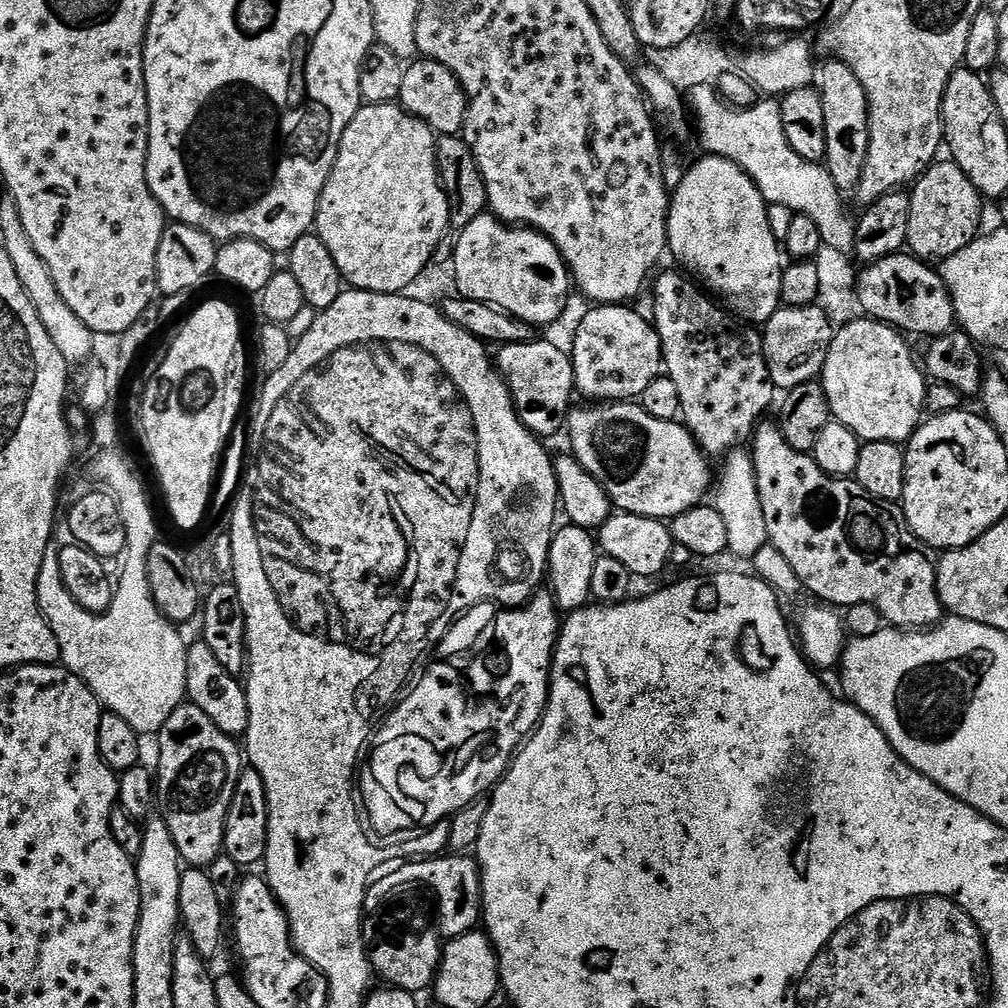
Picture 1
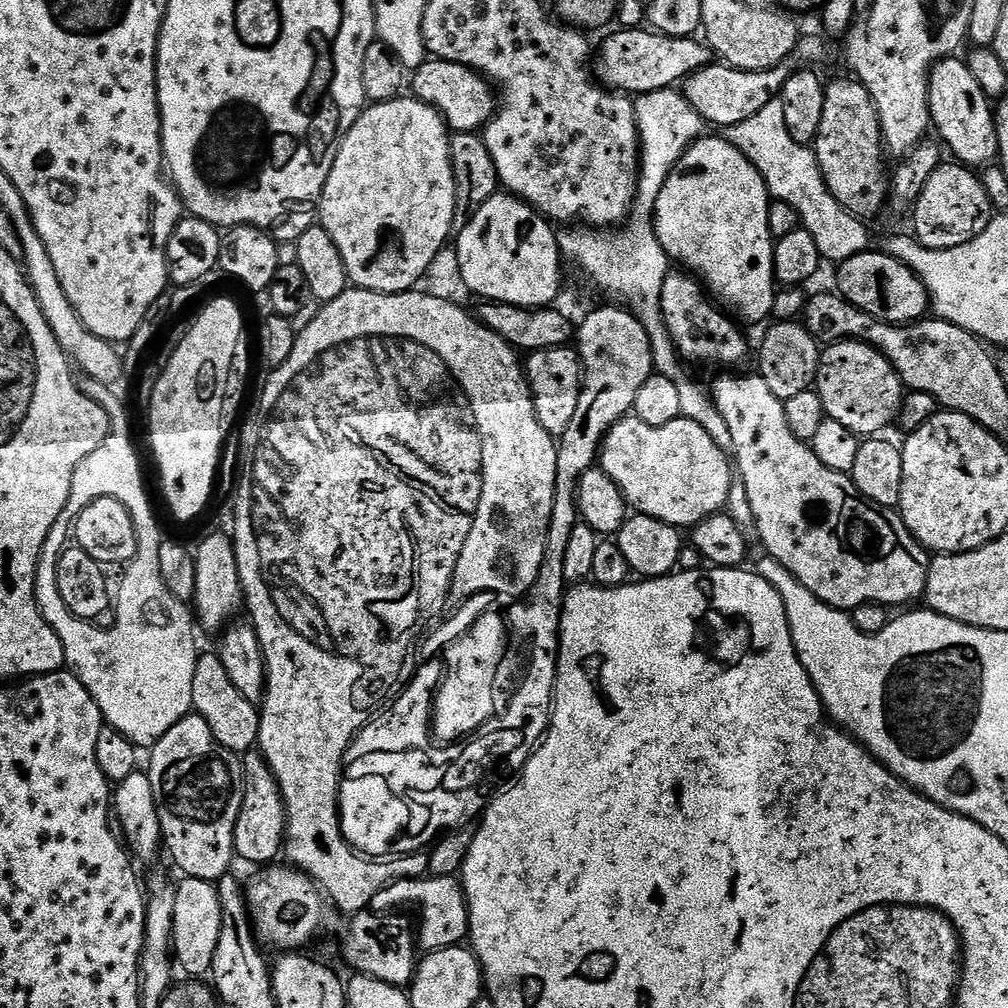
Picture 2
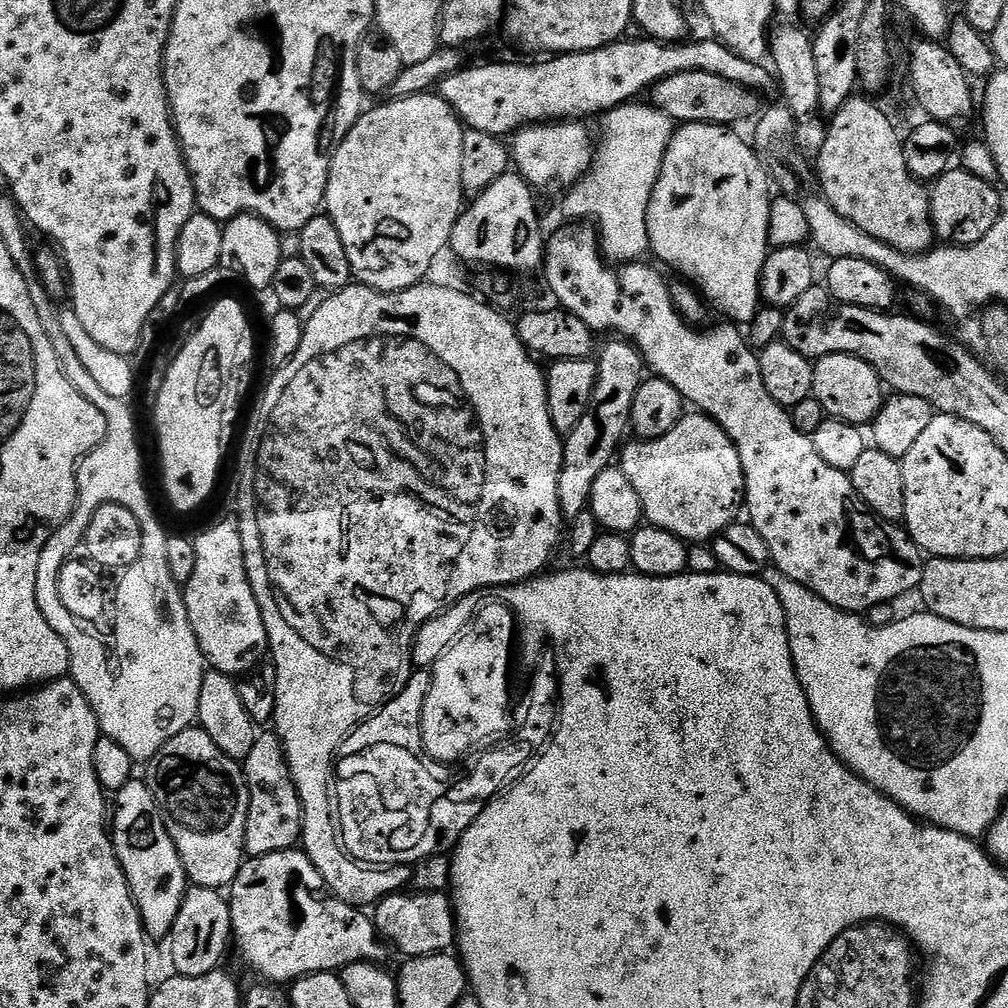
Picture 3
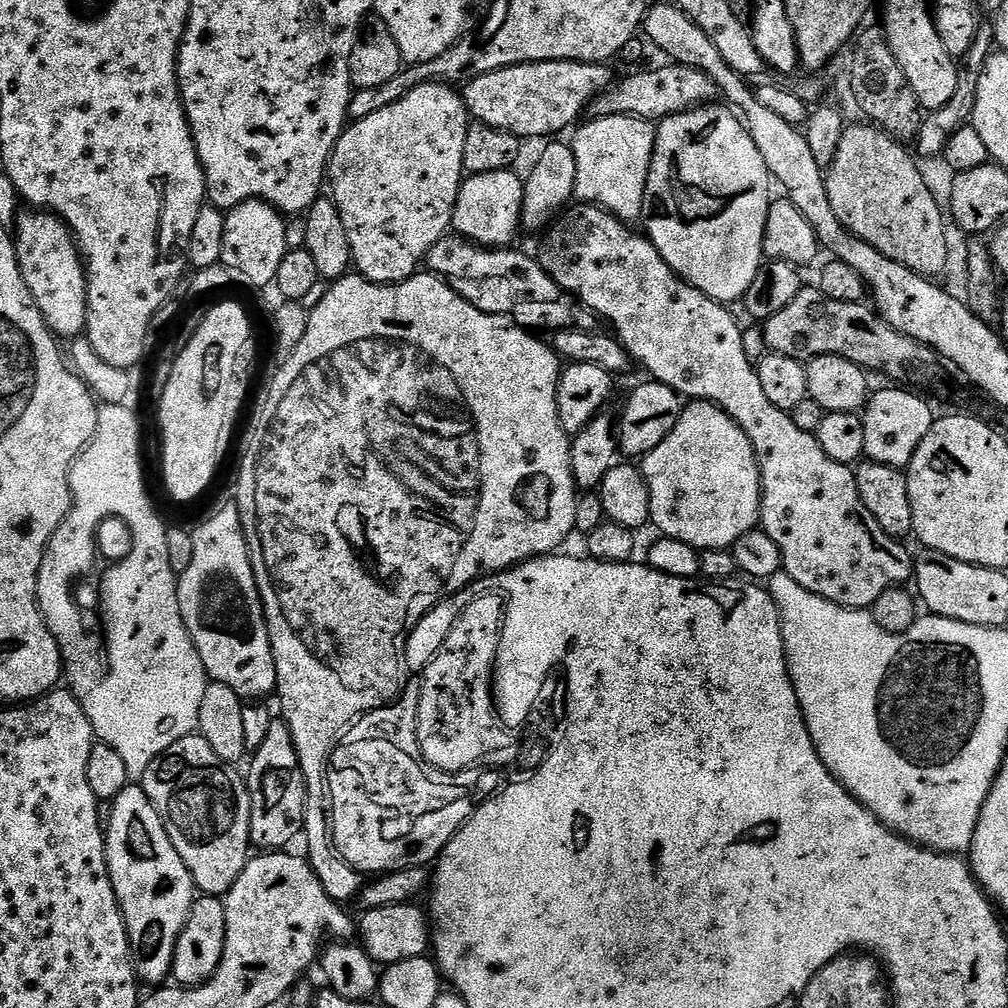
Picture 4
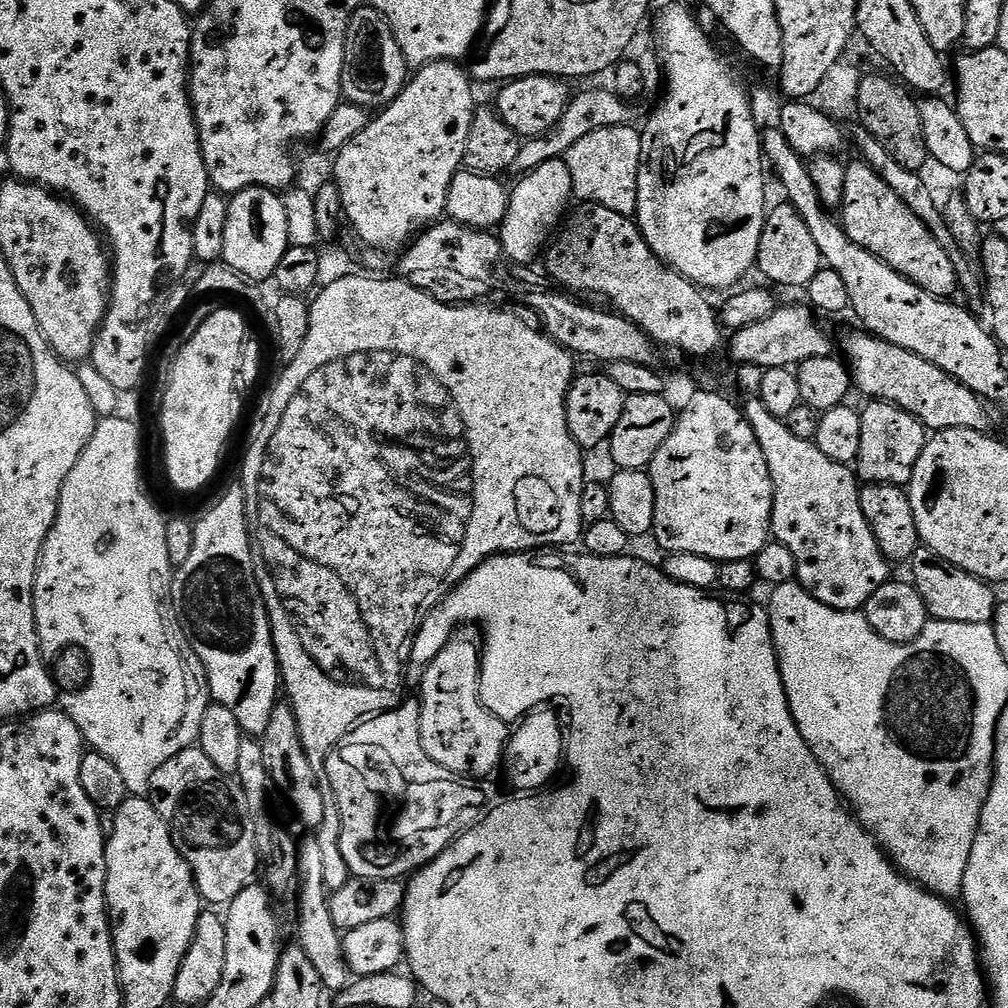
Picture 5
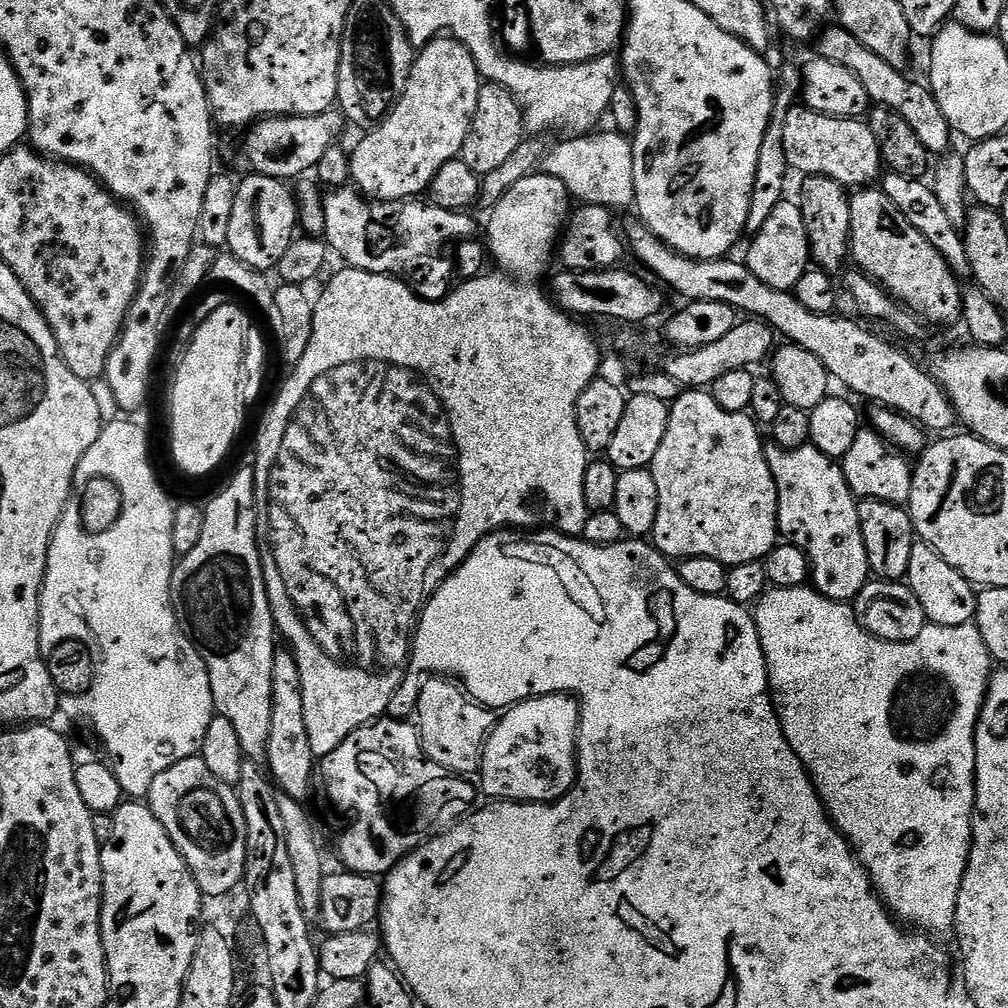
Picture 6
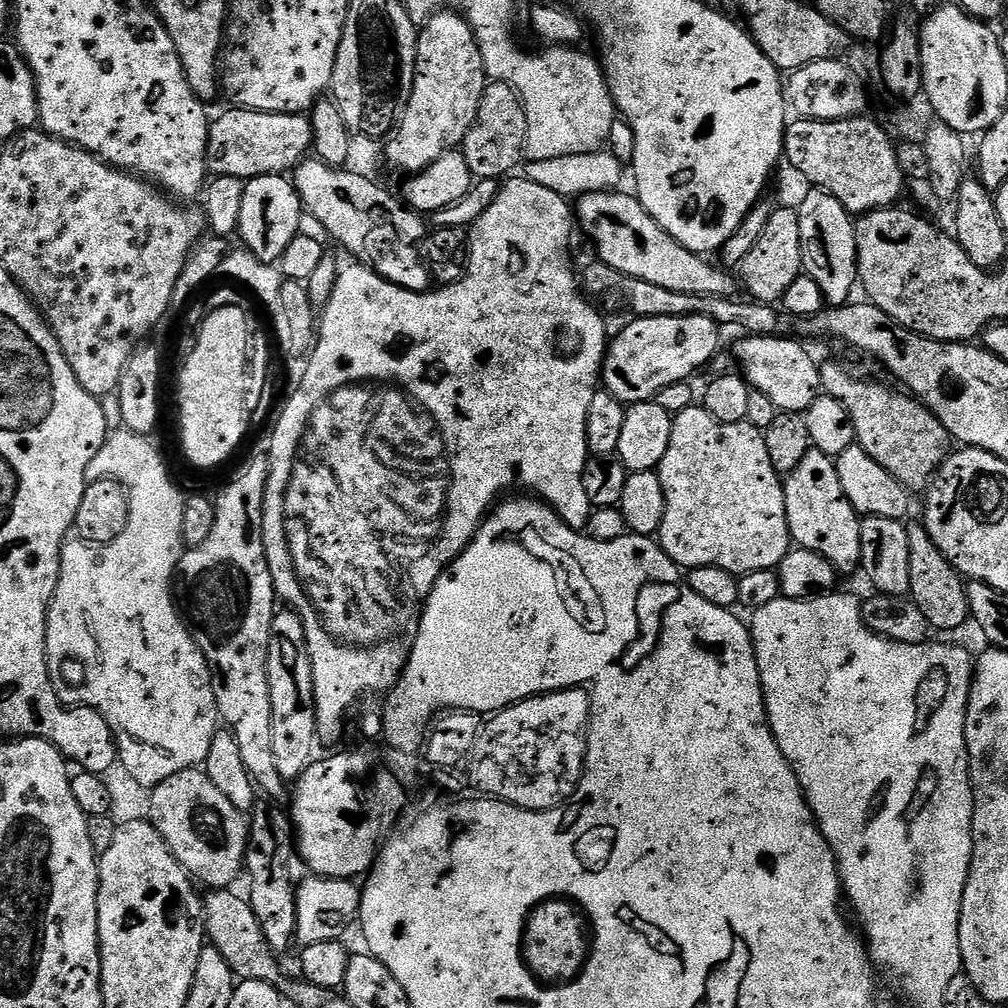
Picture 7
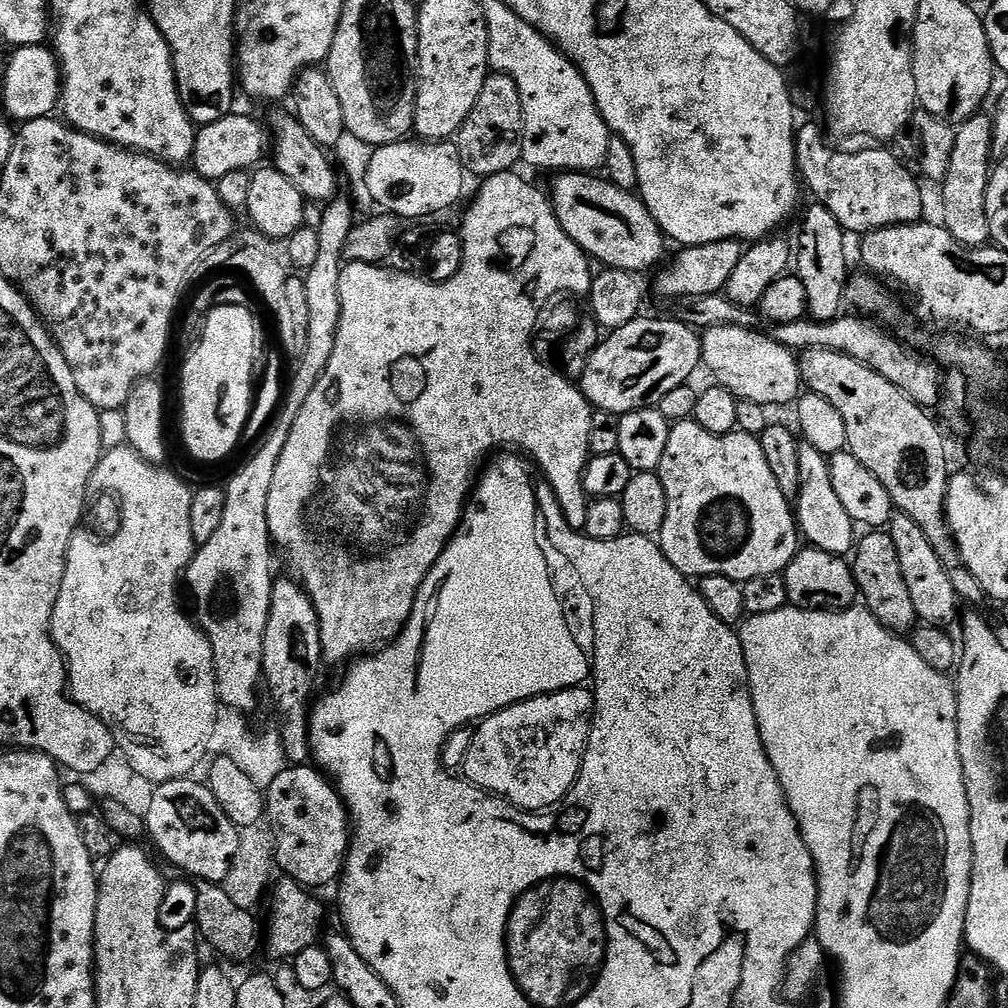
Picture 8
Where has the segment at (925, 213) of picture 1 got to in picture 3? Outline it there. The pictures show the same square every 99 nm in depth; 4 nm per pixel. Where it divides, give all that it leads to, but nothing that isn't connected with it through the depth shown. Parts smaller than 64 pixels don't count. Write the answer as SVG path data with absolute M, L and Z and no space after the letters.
M959 166L943 172L930 188L930 214L937 241L948 246L967 246L986 238L1002 211L999 190L993 181L974 178L974 174Z

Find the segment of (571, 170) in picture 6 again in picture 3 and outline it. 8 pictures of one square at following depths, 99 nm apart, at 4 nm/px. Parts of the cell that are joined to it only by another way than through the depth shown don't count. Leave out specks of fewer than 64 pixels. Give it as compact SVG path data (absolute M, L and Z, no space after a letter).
M640 103L619 104L603 113L590 170L567 189L568 197L564 200L568 218L594 221L601 253L605 260L616 266L635 264L647 257L644 255L649 255L650 198L674 131L674 121L665 112L652 107L651 103Z

